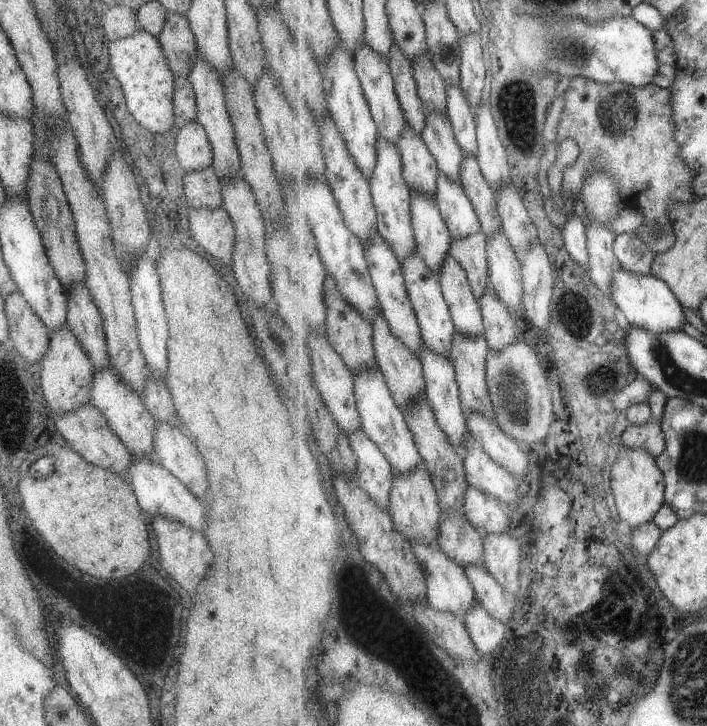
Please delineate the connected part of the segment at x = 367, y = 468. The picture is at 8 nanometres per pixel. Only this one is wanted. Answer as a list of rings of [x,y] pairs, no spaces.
[[[365,429],[355,430],[350,436],[350,443],[357,458],[357,481],[359,486],[371,494],[371,498],[389,510],[391,514],[391,488],[394,485],[393,466],[389,458],[381,452],[379,444],[375,444]]]

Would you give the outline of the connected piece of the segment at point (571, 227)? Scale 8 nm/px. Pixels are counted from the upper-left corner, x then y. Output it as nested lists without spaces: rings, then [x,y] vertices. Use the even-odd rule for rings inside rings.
[[[576,214],[571,216],[571,220],[565,224],[562,229],[564,248],[568,250],[568,254],[579,262],[585,270],[589,271],[589,247],[587,240],[587,227],[583,218],[579,218]]]

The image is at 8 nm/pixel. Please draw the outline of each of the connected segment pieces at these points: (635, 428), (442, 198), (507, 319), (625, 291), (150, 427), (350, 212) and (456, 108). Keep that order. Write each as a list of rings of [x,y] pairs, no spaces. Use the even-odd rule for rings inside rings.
[[[647,422],[643,425],[629,424],[621,436],[621,445],[624,448],[645,448],[655,458],[665,452],[667,446],[666,434],[660,423]]]
[[[440,172],[437,186],[439,210],[441,210],[452,238],[463,240],[481,231],[479,214],[467,196],[463,183]]]
[[[491,284],[485,296],[481,298],[480,305],[486,326],[486,337],[491,348],[501,352],[503,348],[515,344],[515,340],[520,339],[522,336],[520,320],[509,312],[509,308],[505,308]]]
[[[622,267],[617,268],[613,272],[611,296],[632,326],[641,326],[653,334],[679,332],[683,330],[685,321],[687,321],[682,302],[675,296],[671,287],[651,273],[637,274],[623,270]]]
[[[109,365],[101,372],[95,372],[92,378],[91,388],[89,388],[90,404],[105,417],[109,430],[123,442],[123,446],[133,458],[147,458],[151,462],[157,462],[155,448],[153,448],[155,419],[143,406],[140,396],[137,396],[125,382],[121,382],[115,370]]]
[[[327,114],[327,116],[323,118],[321,131],[323,154],[325,154],[325,162],[327,162],[325,180],[328,181],[332,188],[339,205],[339,210],[343,212],[349,230],[353,230],[353,232],[361,238],[363,246],[369,248],[371,236],[380,232],[378,228],[378,211],[374,204],[370,180],[367,180],[367,178],[363,176],[361,168],[359,168],[359,165],[355,162],[355,158],[353,158],[353,154],[351,154],[351,150],[349,150],[349,146],[347,146],[347,142],[345,142],[345,138],[343,138],[341,132],[337,130],[337,124],[335,124],[335,120],[331,118],[330,114]]]
[[[446,83],[448,96],[448,117],[453,124],[453,132],[464,154],[473,154],[479,158],[477,122],[460,86]]]

